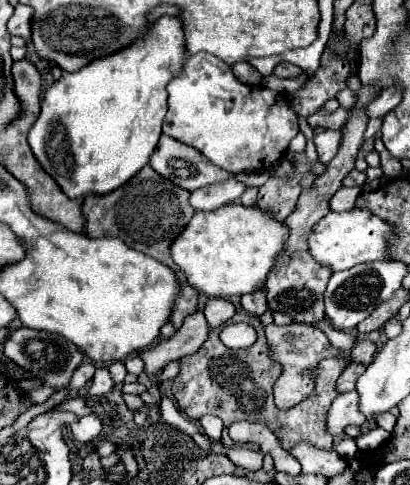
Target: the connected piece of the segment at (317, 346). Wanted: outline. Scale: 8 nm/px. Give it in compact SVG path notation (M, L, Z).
M269 324L265 326L267 332L267 342L271 344L271 356L275 360L281 362L283 366L283 374L279 376L273 392L275 392L275 406L279 410L289 410L295 404L303 402L305 398L309 398L315 390L315 376L311 374L313 370L317 370L319 362L323 358L335 358L341 354L339 348L335 348L329 338L325 336L325 332L321 332L319 328L311 326L311 324L289 324L289 326L277 326L277 324Z

